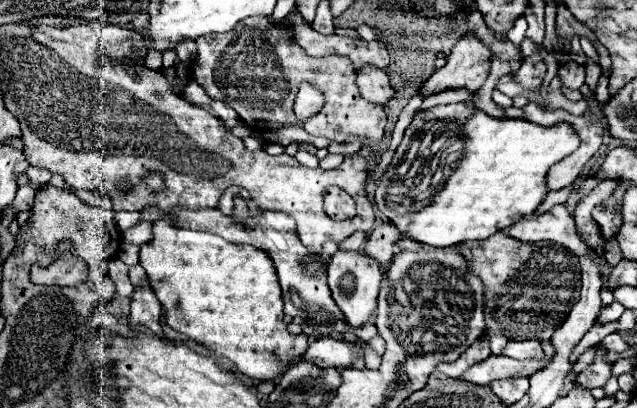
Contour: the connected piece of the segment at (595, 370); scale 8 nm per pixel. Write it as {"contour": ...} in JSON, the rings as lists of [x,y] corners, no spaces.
{"contour":[[[595,344],[597,352],[595,352],[595,358],[591,362],[589,368],[585,368],[579,378],[577,378],[577,384],[585,390],[593,390],[593,388],[603,388],[607,384],[607,380],[611,378],[611,364],[605,354],[607,350],[601,346],[601,344]]]}

